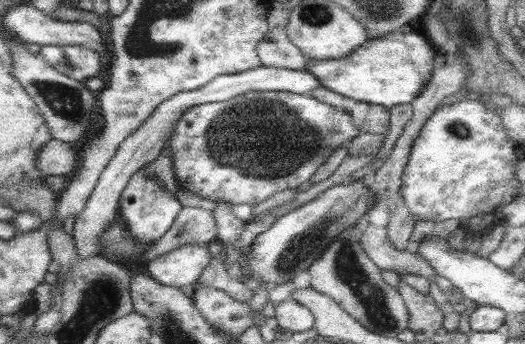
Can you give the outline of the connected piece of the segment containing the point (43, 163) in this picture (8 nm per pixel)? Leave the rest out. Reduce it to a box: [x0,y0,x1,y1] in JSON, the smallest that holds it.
[34,139,76,177]

